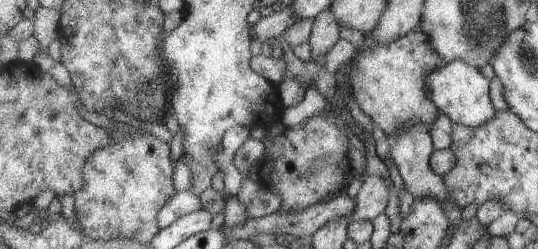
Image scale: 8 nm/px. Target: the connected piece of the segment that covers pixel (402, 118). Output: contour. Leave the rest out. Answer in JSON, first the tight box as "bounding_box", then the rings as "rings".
{"bounding_box":[351,29,444,135],"rings":[[[415,29],[389,45],[371,45],[351,61],[351,83],[355,101],[386,135],[397,133],[409,121],[423,121],[429,131],[439,117],[439,107],[427,93],[427,75],[444,63],[427,33]]]}

